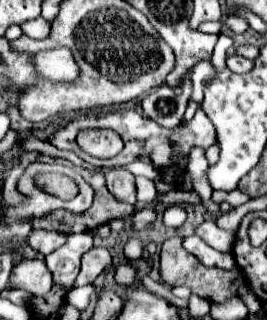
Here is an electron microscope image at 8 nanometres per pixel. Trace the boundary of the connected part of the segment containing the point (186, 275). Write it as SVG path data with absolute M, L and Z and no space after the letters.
M175 235L171 239L167 239L161 247L161 279L163 283L171 285L171 287L179 287L179 285L185 285L189 287L193 293L197 293L199 297L211 301L211 303L221 303L225 301L227 297L233 295L233 291L229 289L231 287L231 281L237 279L237 287L245 283L243 275L239 273L239 269L235 271L223 271L223 269L207 269L203 267L195 255L191 253L185 253L185 247L183 247L183 237Z

